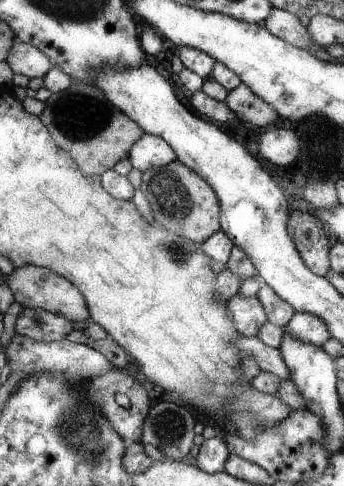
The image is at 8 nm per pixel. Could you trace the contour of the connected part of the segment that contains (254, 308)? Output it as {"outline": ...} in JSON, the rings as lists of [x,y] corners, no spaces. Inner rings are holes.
{"outline":[[[238,292],[226,305],[243,337],[256,337],[258,330],[268,320],[258,295],[243,296]]]}

